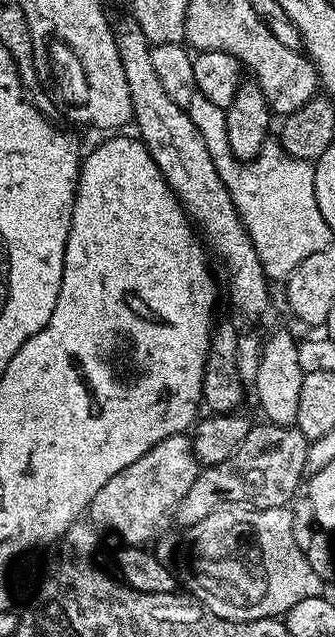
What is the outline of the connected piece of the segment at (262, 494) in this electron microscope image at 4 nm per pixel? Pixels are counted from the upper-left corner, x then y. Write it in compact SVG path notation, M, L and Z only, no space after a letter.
M254 424L250 428L247 439L243 439L231 459L198 472L191 491L183 495L175 510L175 521L181 527L207 519L207 515L211 515L211 511L222 503L248 505L250 509L270 509L288 506L298 496L297 488L302 488L307 473L305 463L310 440L295 427L262 424Z

